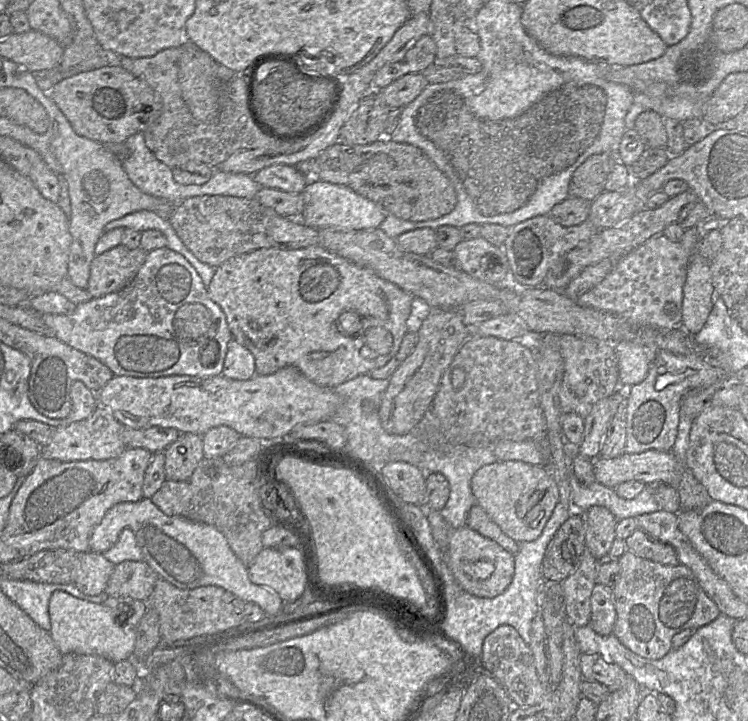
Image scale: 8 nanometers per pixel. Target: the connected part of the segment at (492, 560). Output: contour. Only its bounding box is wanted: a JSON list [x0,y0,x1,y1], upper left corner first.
[426,508,515,598]

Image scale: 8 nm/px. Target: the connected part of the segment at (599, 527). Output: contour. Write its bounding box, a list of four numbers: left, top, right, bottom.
[581,506,617,560]

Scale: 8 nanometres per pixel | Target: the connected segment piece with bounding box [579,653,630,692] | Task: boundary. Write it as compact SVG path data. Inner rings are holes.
M596 653L581 654L579 666L583 680L599 682L607 686L610 692L621 689L630 676L621 667L606 662Z

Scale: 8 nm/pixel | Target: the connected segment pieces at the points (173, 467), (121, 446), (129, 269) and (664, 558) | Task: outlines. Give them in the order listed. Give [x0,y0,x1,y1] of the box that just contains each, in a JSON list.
[[164,433,205,480],[40,405,127,462],[87,244,147,298],[626,529,679,566]]

